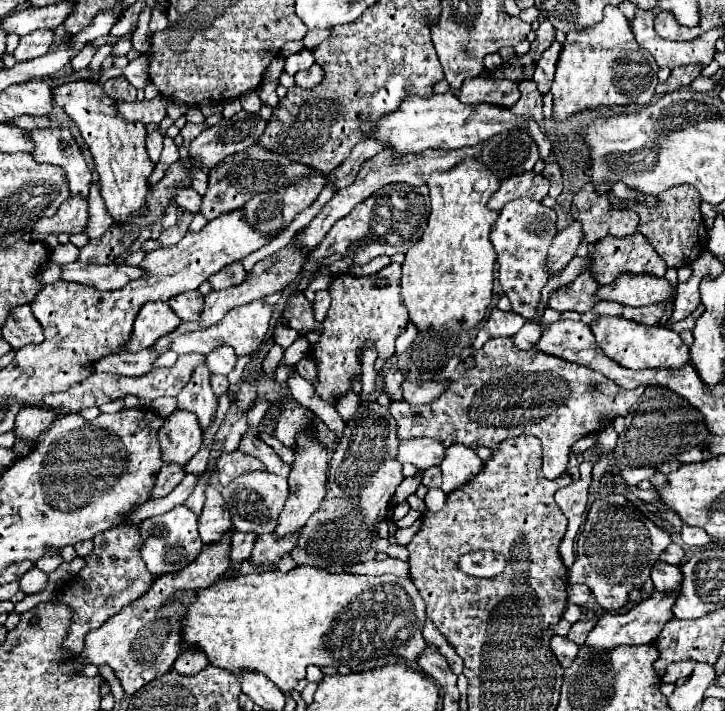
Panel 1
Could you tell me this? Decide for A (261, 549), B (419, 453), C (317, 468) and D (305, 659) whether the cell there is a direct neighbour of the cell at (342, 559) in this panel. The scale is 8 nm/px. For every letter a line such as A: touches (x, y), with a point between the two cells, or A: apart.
A: touches (295, 543)
B: touches (396, 454)
C: touches (323, 497)
D: touches (323, 569)

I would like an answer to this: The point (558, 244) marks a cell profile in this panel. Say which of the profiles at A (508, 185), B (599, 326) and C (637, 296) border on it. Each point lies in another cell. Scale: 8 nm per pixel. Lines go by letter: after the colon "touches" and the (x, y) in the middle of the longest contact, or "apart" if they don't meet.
A: apart
B: apart
C: apart

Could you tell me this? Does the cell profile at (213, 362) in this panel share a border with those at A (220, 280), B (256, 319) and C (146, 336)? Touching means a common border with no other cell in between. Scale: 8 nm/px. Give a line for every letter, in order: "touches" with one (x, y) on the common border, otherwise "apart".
A: apart
B: touches (222, 346)
C: apart

